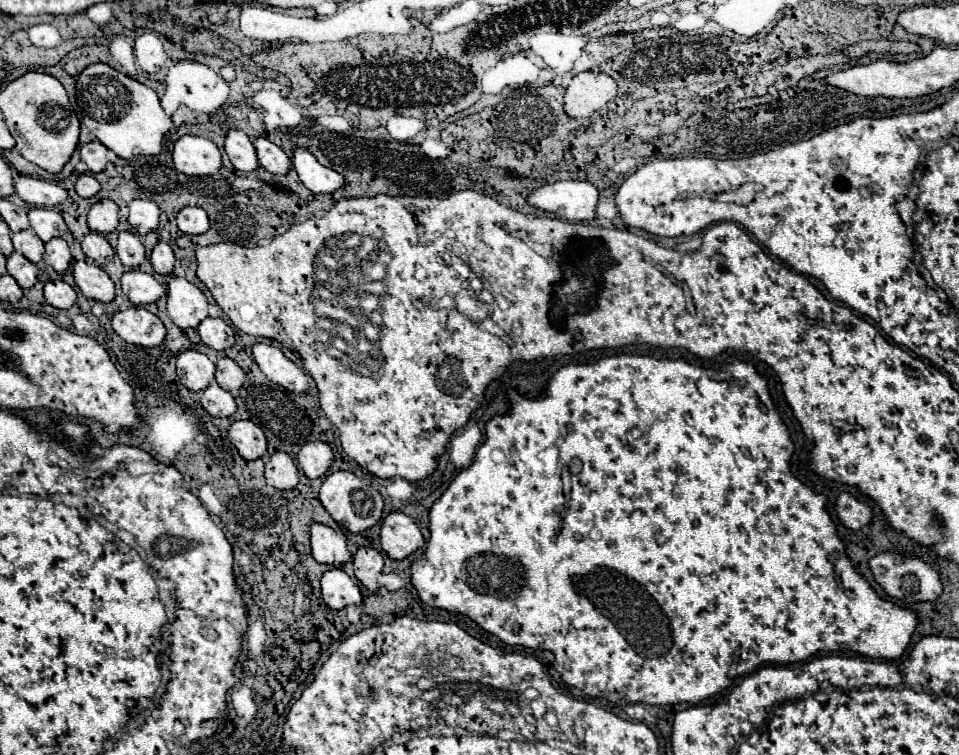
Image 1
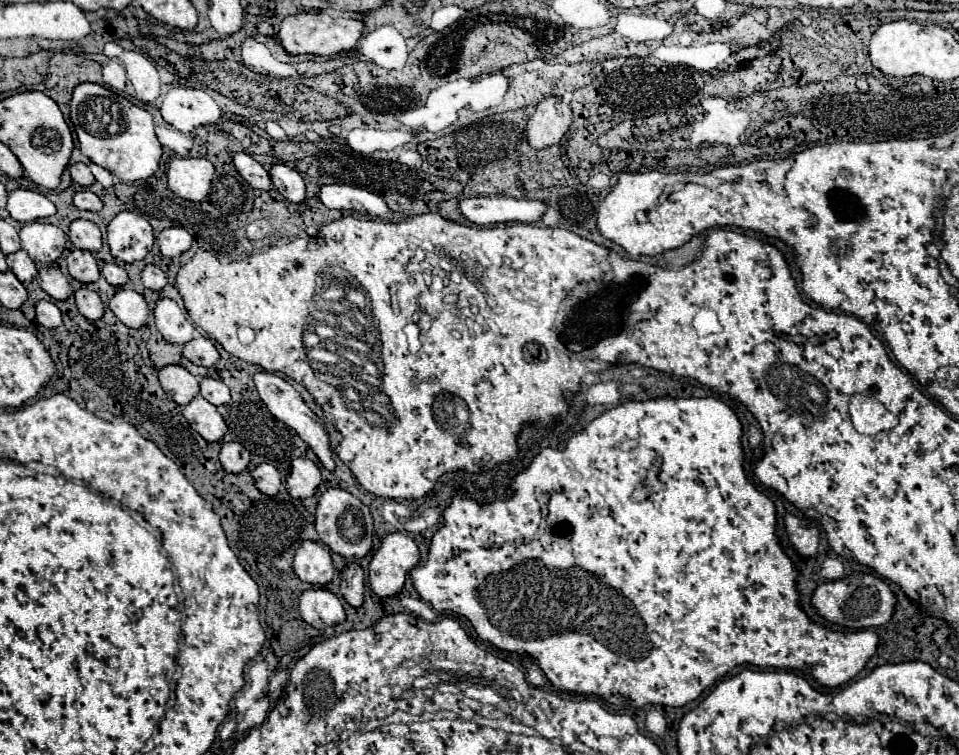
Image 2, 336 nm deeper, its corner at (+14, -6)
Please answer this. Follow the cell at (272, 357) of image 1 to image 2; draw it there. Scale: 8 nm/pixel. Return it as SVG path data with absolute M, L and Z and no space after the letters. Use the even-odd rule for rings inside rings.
M258 372L258 374L254 376L254 382L256 382L256 390L258 390L260 398L264 400L264 404L268 406L268 410L270 410L280 422L284 422L286 426L290 426L290 428L312 448L312 452L318 456L318 460L322 462L322 466L324 466L326 470L334 472L336 464L334 464L332 450L330 450L330 446L328 446L326 428L324 428L324 424L320 422L320 418L306 406L306 402L300 398L300 394L296 392L296 388L294 388L290 382L286 382L284 378L272 374L272 372Z

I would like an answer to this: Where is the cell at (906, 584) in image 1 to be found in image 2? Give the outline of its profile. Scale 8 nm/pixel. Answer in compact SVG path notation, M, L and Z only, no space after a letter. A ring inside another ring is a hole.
M854 572L848 578L820 584L814 590L810 604L814 606L816 614L822 616L824 620L844 626L844 628L850 628L850 630L862 630L862 628L874 628L874 626L886 624L894 614L896 598L884 580L880 580L872 574Z

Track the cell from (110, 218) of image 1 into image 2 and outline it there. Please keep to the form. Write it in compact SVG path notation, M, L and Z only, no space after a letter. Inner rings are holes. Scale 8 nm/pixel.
M74 220L70 224L70 242L74 244L74 248L78 250L88 250L88 252L98 252L102 246L102 234L98 230L98 226L90 220Z

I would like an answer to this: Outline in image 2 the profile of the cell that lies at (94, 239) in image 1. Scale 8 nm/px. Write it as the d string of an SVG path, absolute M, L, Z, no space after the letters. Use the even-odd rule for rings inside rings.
M72 250L66 260L68 260L68 272L74 280L78 280L82 284L90 284L90 282L96 282L100 278L98 264L90 252Z

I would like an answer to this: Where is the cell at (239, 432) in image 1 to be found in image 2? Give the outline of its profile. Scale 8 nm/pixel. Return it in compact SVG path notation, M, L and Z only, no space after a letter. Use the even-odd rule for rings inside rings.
M226 442L220 450L220 462L226 472L242 474L242 472L246 472L246 468L250 464L250 454L246 452L246 448L242 444Z

